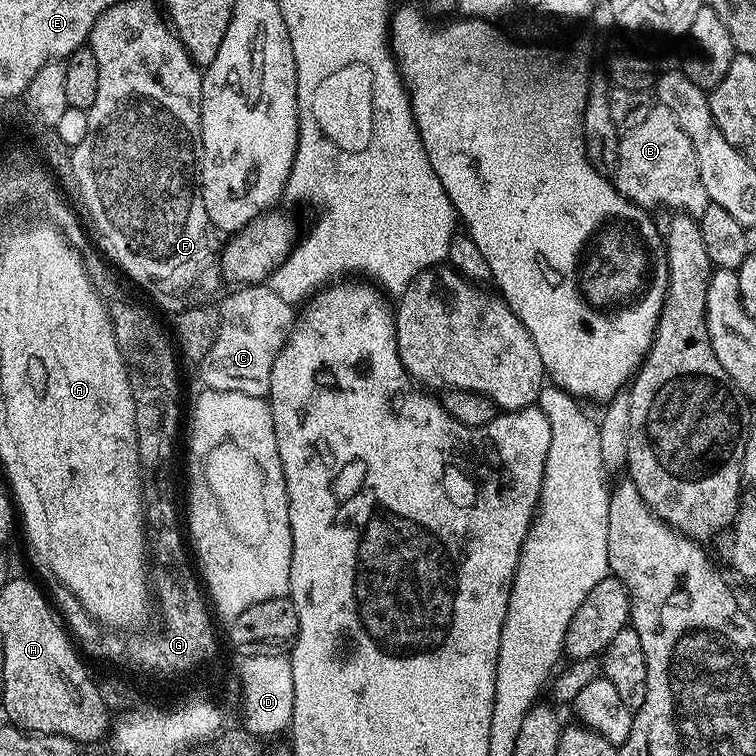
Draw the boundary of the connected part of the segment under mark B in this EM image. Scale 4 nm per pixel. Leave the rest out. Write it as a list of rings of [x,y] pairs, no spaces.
[[[659,102],[653,103],[643,123],[621,135],[614,183],[621,194],[639,208],[673,208],[673,213],[698,218],[710,203],[706,186],[702,186],[702,174],[698,174],[694,142],[690,142],[686,130],[678,126],[678,118]]]

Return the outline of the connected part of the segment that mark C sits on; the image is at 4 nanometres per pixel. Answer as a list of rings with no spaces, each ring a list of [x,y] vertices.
[[[263,283],[237,287],[219,305],[220,329],[214,346],[199,361],[203,387],[214,390],[245,392],[248,396],[267,397],[270,390],[270,370],[274,360],[288,340],[294,323],[292,308],[275,292],[277,289],[264,288]]]

